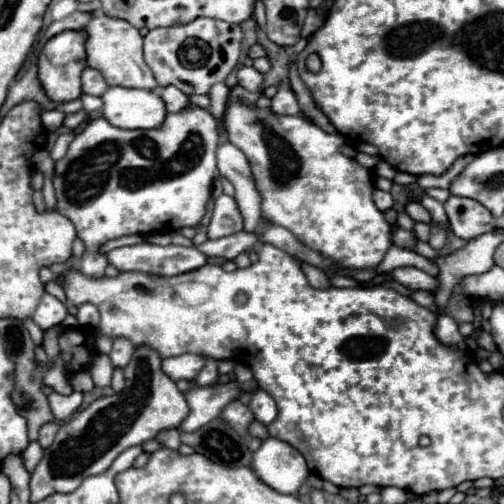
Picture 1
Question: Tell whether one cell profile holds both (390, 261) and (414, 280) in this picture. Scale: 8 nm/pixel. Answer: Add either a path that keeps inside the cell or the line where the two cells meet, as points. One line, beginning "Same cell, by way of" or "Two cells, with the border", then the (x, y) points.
Two cells, with the border (389, 273), (392, 272), (395, 268), (410, 266), (419, 268), (419, 270), (424, 270), (425, 272), (427, 272), (427, 274), (437, 277)

